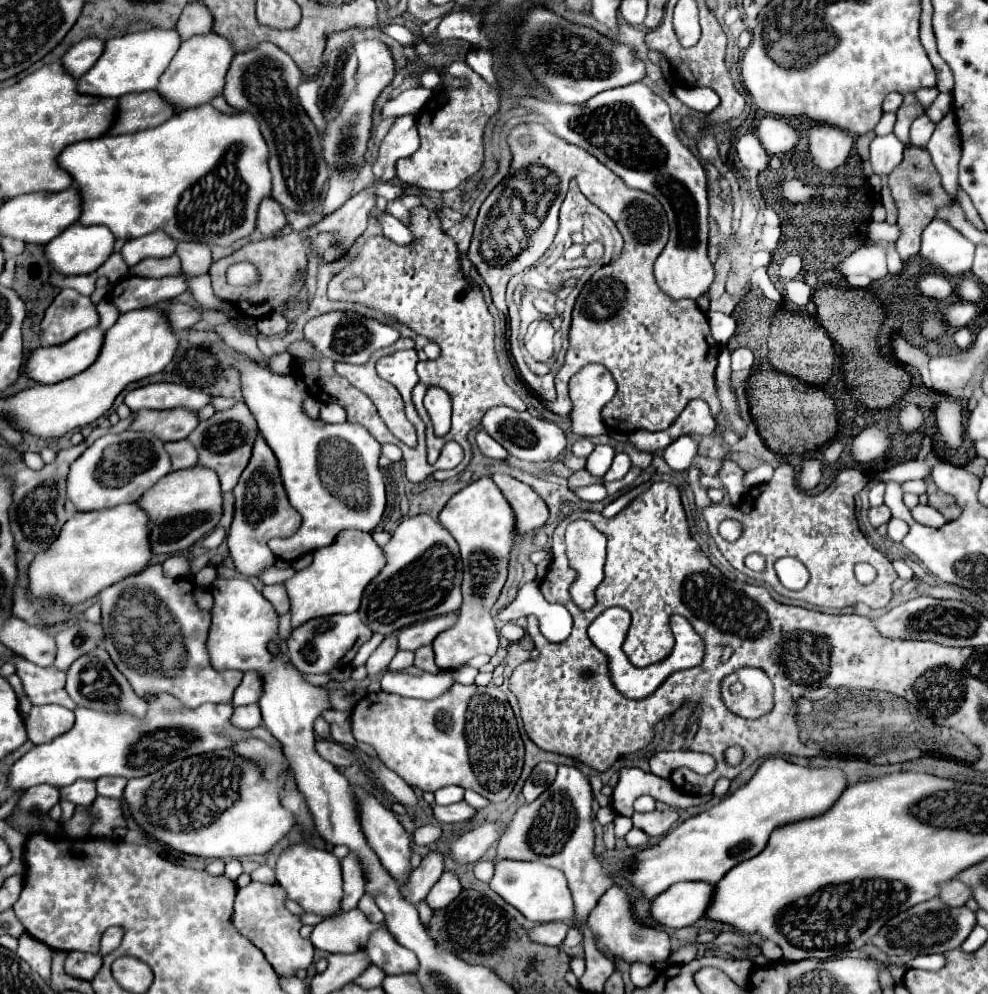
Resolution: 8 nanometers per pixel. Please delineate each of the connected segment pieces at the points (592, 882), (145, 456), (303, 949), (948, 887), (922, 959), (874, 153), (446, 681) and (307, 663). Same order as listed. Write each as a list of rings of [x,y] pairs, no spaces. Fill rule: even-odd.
[[[558,765],[558,775],[544,795],[536,801],[518,807],[510,819],[498,849],[496,859],[538,861],[564,871],[568,887],[574,897],[576,921],[584,923],[598,899],[612,885],[602,865],[594,855],[594,829],[592,829],[592,787],[588,777],[574,765]]]
[[[134,431],[104,435],[72,463],[68,473],[68,499],[80,513],[100,511],[120,503],[134,503],[144,491],[148,491],[170,471],[170,457],[164,451],[164,443],[154,435]]]
[[[252,881],[248,887],[238,889],[236,903],[234,903],[234,925],[236,929],[248,937],[268,959],[268,963],[280,973],[280,975],[292,975],[294,969],[308,969],[312,965],[312,953],[314,945],[310,939],[300,937],[302,923],[296,915],[292,915],[284,907],[286,891],[280,885],[264,885]]]
[[[952,879],[948,883],[940,883],[938,899],[944,899],[944,903],[948,903],[950,907],[962,907],[966,903],[966,899],[970,899],[970,897],[972,897],[970,889],[956,879]]]
[[[920,955],[916,959],[906,961],[906,965],[912,967],[912,969],[930,969],[930,971],[934,971],[934,969],[944,967],[944,957],[942,955]]]
[[[896,135],[876,137],[870,145],[870,163],[876,175],[890,175],[902,159],[904,145],[898,141]]]
[[[418,667],[402,671],[386,671],[382,675],[382,691],[396,693],[410,699],[436,699],[454,685],[454,671],[438,671],[436,675],[426,673]]]
[[[358,613],[318,617],[292,631],[290,639],[286,641],[288,657],[290,657],[290,663],[300,673],[326,673],[334,667],[350,665],[358,647],[370,637],[372,637],[372,631],[360,621]]]

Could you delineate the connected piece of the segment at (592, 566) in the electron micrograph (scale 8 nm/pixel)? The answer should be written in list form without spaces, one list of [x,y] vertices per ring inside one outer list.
[[[584,525],[584,541],[580,543],[580,551],[568,553],[570,567],[576,571],[570,595],[580,609],[592,609],[596,605],[594,591],[604,575],[604,559],[606,537],[592,525]]]

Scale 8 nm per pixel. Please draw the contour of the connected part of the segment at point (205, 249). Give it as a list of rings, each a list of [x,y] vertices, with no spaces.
[[[192,241],[178,243],[176,255],[182,261],[184,275],[192,275],[192,271],[194,271],[196,266],[197,276],[206,274],[212,265],[212,253],[206,243],[192,243]]]

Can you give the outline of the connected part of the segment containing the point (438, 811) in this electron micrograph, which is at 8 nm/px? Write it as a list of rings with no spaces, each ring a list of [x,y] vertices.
[[[460,801],[460,803],[454,803],[454,805],[446,805],[446,807],[434,805],[432,809],[434,809],[434,819],[440,821],[440,823],[462,823],[462,821],[470,821],[478,813],[478,809],[470,807],[466,801]]]

